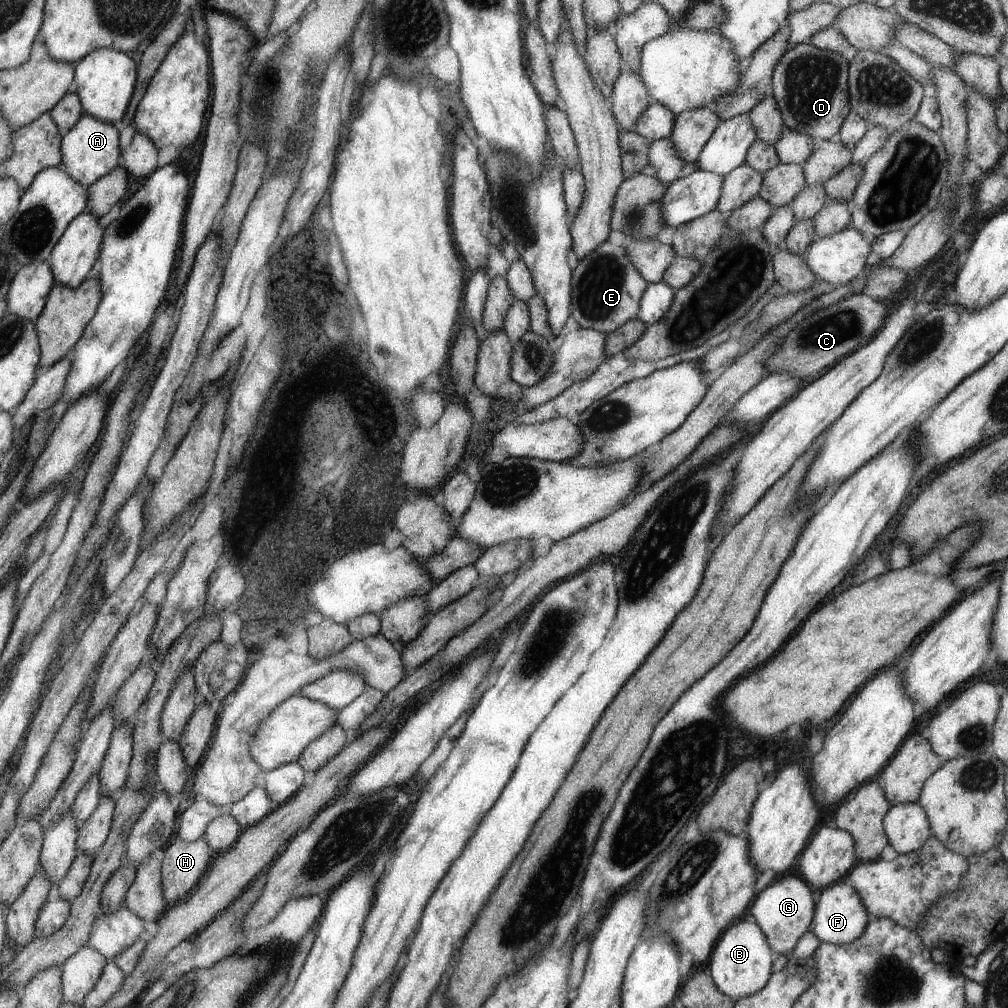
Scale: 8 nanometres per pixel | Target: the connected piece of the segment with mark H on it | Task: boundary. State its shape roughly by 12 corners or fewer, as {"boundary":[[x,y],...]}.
{"boundary":[[178,836],[163,853],[163,897],[171,906],[208,872],[205,837]]}

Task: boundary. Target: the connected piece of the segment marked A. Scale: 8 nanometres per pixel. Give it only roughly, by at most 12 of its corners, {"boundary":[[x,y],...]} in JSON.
{"boundary":[[84,112],[61,166],[88,188],[118,166],[114,123]]}

